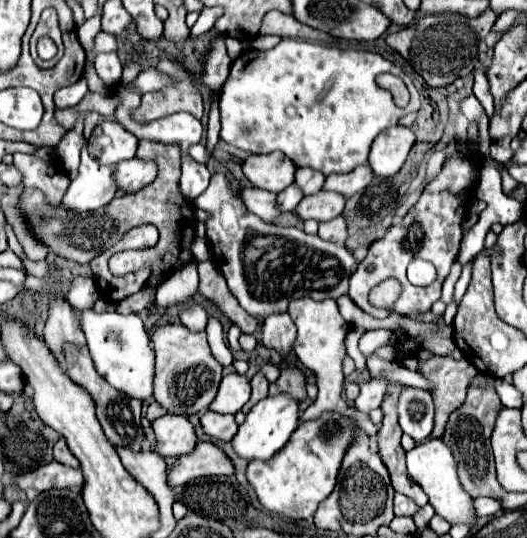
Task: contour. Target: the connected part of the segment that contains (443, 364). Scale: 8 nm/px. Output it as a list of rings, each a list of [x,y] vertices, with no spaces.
[[[432,355],[428,361],[418,363],[418,373],[434,385],[432,397],[440,399],[440,433],[444,433],[450,413],[462,407],[470,381],[478,375],[478,369],[466,359]]]

